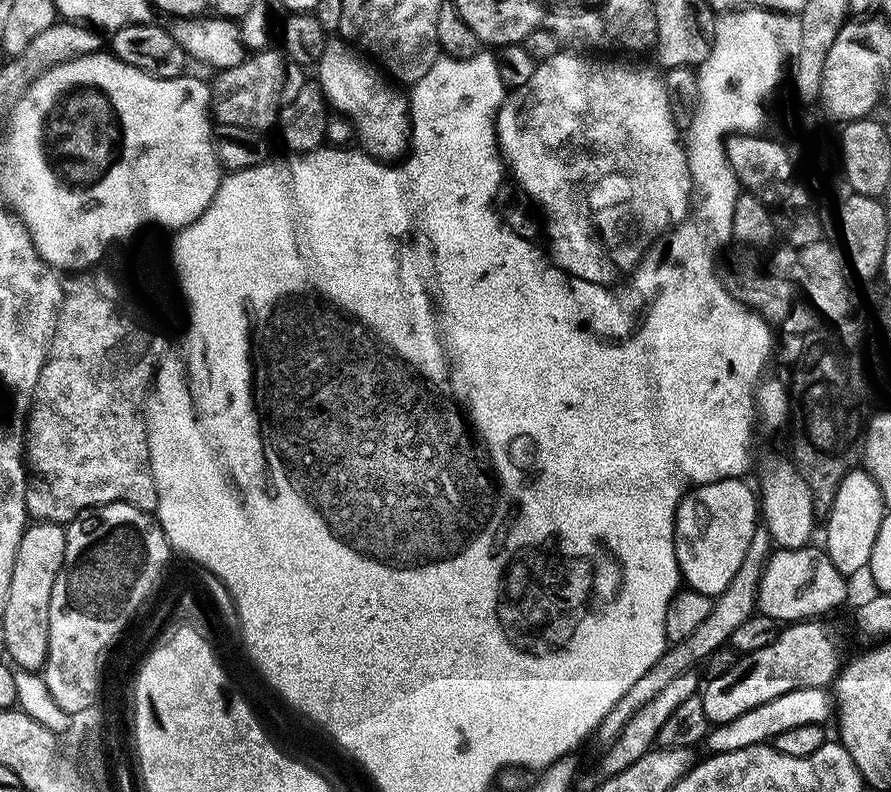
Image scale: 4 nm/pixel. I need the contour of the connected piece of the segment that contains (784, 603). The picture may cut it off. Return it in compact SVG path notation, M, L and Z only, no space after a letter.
M809 546L797 551L779 549L768 560L760 583L757 611L779 624L805 623L826 618L848 600L849 577L841 574L823 547Z

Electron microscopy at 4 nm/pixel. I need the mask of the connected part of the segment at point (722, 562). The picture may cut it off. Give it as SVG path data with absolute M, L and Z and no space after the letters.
M739 479L699 485L684 497L676 511L676 557L683 583L691 591L718 598L730 582L738 578L738 570L742 570L742 562L746 562L746 553L750 550L750 542L754 542L756 529L761 527L762 517L757 493L753 489L751 492L744 483Z

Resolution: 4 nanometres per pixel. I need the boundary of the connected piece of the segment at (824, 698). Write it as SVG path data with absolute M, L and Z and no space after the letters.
M803 688L791 691L790 694L776 698L774 702L766 703L756 710L744 714L742 718L735 719L728 724L717 725L711 729L710 743L711 755L721 756L723 753L734 753L736 750L748 749L752 745L769 743L779 734L786 734L795 727L808 725L827 725L834 716L834 702L831 695L823 688Z

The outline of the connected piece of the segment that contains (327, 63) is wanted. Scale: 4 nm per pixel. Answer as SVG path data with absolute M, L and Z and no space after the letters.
M329 43L318 65L318 83L324 89L328 103L337 113L345 112L356 123L356 128L364 139L363 147L367 155L374 156L381 162L399 161L409 151L413 142L413 118L410 115L409 97L405 93L403 96L399 92L401 89L351 43L339 43Z

